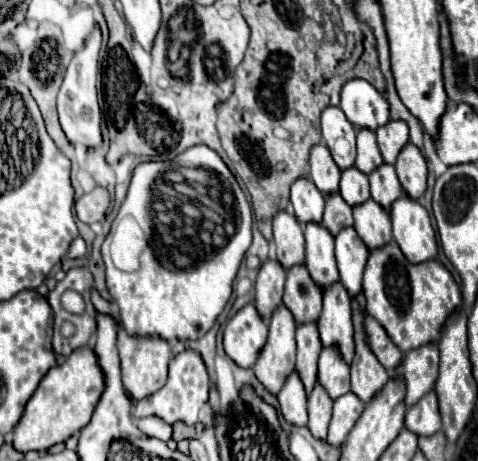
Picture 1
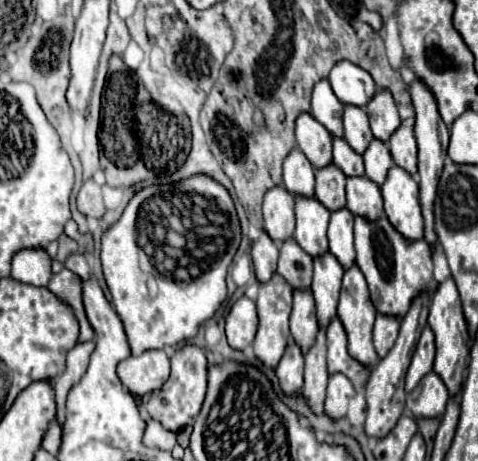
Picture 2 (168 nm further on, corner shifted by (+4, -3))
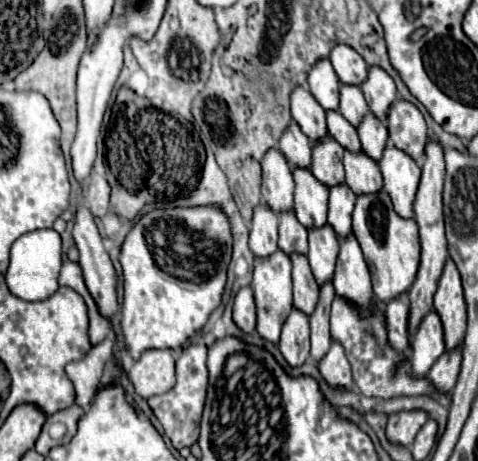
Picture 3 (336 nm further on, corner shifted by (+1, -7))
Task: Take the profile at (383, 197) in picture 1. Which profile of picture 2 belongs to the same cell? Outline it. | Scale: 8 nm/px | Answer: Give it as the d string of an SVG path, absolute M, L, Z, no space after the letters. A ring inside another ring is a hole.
M373 137L367 151L363 153L363 159L365 159L365 175L377 185L383 185L383 181L387 179L387 171L393 165L387 145L381 139Z

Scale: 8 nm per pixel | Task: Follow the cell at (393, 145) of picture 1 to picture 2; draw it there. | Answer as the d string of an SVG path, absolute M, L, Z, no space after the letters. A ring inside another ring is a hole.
M387 89L375 91L375 95L365 105L365 113L369 115L373 135L381 141L387 141L391 133L401 125L395 99Z

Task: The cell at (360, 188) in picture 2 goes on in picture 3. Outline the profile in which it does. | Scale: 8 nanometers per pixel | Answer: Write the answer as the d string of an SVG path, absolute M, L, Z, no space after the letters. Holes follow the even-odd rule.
M344 151L344 171L346 171L346 185L358 197L378 193L382 189L380 167L366 153L350 155L348 151Z

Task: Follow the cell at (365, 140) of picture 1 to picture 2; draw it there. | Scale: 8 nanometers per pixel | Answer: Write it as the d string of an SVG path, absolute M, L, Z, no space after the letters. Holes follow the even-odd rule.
M345 105L343 109L343 131L345 131L345 139L347 143L363 153L371 141L371 129L369 129L369 119L367 113L363 111L363 107L355 107L355 105Z

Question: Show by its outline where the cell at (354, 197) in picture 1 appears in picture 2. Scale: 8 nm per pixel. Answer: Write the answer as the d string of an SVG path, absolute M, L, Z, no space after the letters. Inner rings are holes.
M343 137L333 139L333 163L343 169L345 175L363 175L363 157L355 153Z

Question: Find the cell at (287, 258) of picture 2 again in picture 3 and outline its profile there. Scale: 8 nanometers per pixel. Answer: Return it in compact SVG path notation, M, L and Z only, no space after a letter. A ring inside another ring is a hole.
M288 211L286 215L280 215L280 239L278 239L278 249L284 251L288 257L298 253L298 255L308 255L308 233L306 229L298 223L296 215Z

